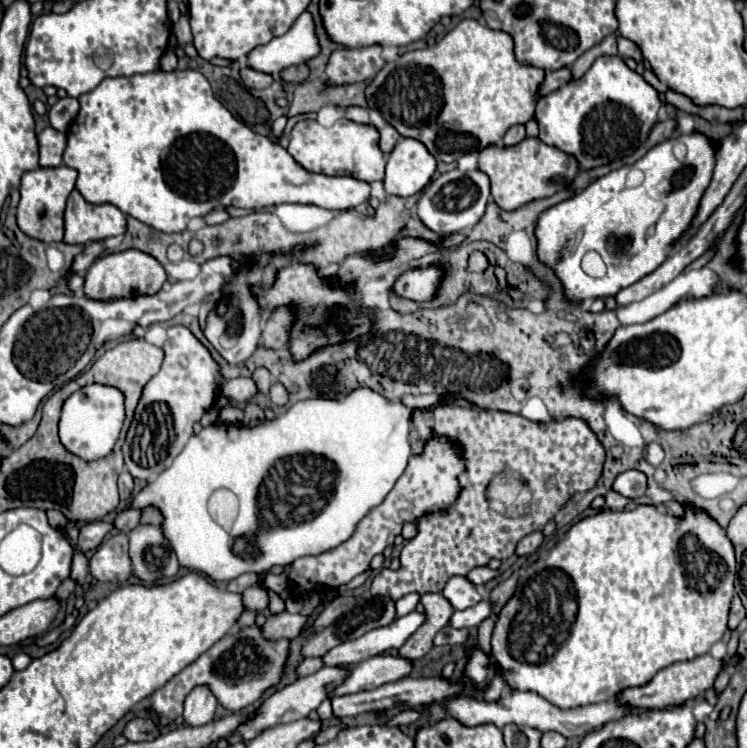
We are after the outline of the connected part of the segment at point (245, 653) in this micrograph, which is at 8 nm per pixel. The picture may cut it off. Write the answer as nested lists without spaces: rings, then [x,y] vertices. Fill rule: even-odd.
[[[256,624],[250,628],[228,632],[208,652],[204,652],[196,662],[186,666],[166,686],[162,686],[150,696],[152,708],[160,716],[160,724],[164,726],[168,722],[174,722],[176,716],[182,714],[182,704],[184,704],[186,694],[198,684],[208,684],[214,696],[218,698],[218,702],[230,712],[236,712],[236,710],[242,710],[254,704],[266,688],[278,684],[286,656],[288,656],[288,644],[290,644],[288,640],[278,640],[278,642],[264,640]]]

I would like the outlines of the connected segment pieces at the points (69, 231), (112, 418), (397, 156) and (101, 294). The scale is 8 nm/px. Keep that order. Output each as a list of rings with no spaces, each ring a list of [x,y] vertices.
[[[78,190],[68,196],[64,222],[66,244],[96,242],[126,232],[126,216],[114,204],[90,204]]]
[[[88,384],[76,390],[72,396],[66,398],[62,406],[62,414],[58,422],[58,436],[62,446],[86,462],[108,456],[120,436],[126,418],[124,402],[126,402],[124,392],[108,384]]]
[[[402,138],[388,156],[384,190],[394,196],[412,196],[432,180],[434,172],[436,160],[424,144]]]
[[[124,250],[124,252],[114,252],[104,258],[98,258],[86,272],[84,276],[84,292],[88,298],[96,300],[106,300],[106,298],[116,298],[116,296],[130,296],[134,288],[138,288],[144,294],[154,294],[158,292],[164,282],[168,280],[168,274],[164,266],[150,254],[140,252],[140,250]]]

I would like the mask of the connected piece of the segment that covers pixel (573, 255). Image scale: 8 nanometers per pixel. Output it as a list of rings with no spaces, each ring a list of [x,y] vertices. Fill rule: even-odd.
[[[700,132],[682,134],[682,144],[686,146],[682,160],[674,156],[672,140],[660,142],[636,164],[612,170],[582,192],[540,214],[536,224],[538,256],[554,268],[570,300],[582,302],[618,294],[622,288],[654,272],[676,248],[678,238],[688,232],[698,202],[712,180],[716,148]],[[632,170],[640,170],[644,176],[638,186],[630,186],[626,180]],[[588,250],[596,250],[604,258],[608,266],[604,278],[592,278],[582,270],[580,262]]]

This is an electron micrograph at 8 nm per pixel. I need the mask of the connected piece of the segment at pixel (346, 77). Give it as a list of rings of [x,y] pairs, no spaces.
[[[379,45],[337,49],[326,66],[326,86],[346,86],[373,78],[385,64],[381,53]]]

